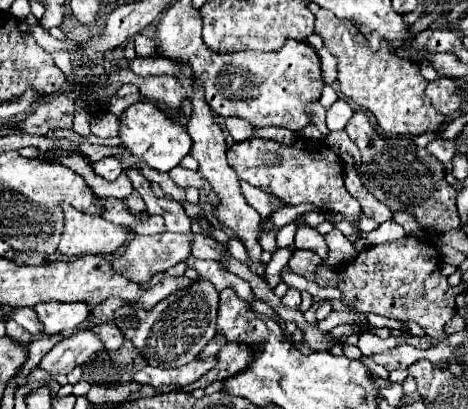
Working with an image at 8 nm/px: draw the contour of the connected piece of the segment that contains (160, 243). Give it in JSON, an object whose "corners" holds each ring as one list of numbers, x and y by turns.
{"corners":[[162,233,162,235,148,235,148,237,136,235,128,243,124,253,112,261,112,269,138,285,146,285,156,273,164,273,170,267,174,267,178,261,184,261,190,255,190,241,192,235,182,235,182,233]]}

